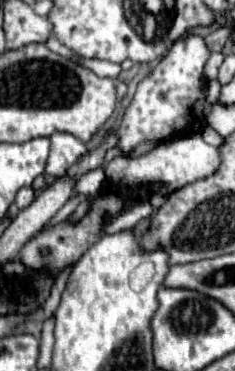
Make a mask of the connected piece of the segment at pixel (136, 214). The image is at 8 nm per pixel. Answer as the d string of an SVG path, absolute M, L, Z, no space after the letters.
M138 202L138 204L134 204L134 206L128 206L122 214L114 216L114 218L106 224L104 234L118 234L118 232L122 232L122 230L128 230L128 228L132 228L134 224L138 224L140 220L148 218L150 214L152 214L152 206L150 206L148 202Z

